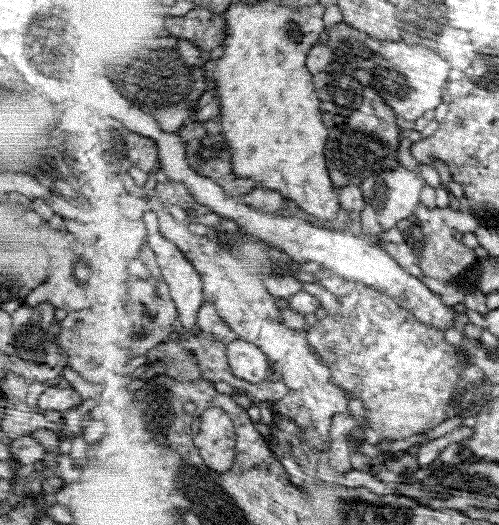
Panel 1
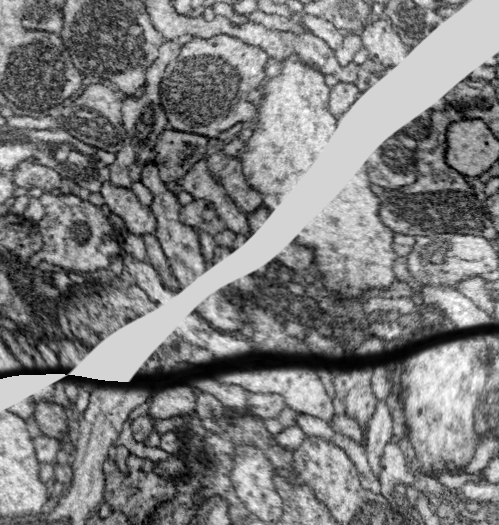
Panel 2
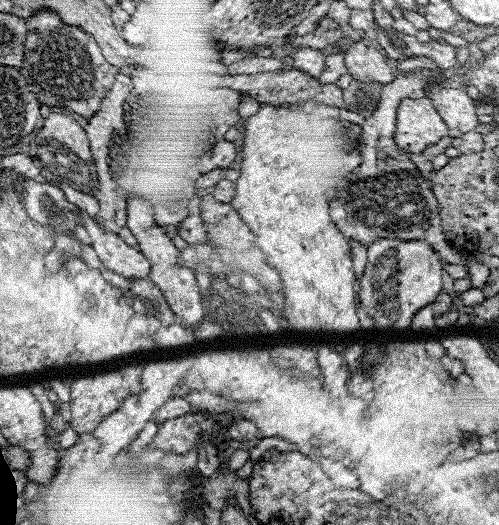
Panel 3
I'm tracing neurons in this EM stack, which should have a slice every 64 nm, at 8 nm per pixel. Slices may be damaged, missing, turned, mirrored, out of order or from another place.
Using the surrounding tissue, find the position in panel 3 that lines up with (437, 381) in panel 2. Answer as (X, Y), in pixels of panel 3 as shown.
(404, 399)

